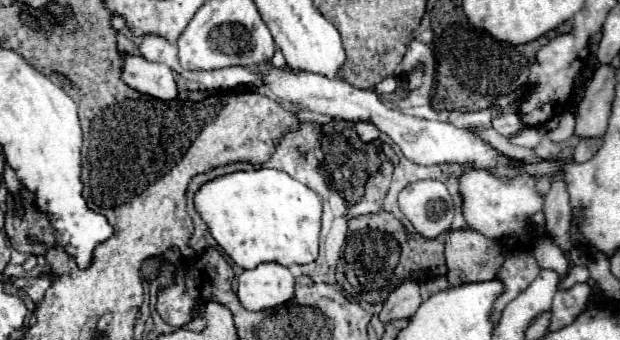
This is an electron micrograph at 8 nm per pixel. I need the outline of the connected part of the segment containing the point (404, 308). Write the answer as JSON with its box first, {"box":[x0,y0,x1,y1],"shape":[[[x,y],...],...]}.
{"box":[380,278,422,322],"shape":[[[406,278],[398,288],[394,288],[384,302],[384,308],[380,312],[382,322],[398,320],[398,318],[412,318],[422,304],[420,300],[420,290],[418,284],[410,278]]]}

